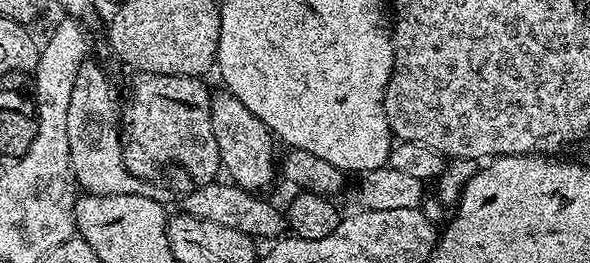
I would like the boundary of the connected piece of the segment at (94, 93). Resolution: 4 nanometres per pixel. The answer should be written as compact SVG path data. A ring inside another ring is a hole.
M88 58L80 64L78 83L82 86L73 94L68 113L69 150L78 187L91 194L143 196L164 206L176 203L179 192L173 187L153 178L133 176L125 168L119 106L111 99L111 86L102 68L93 60Z

